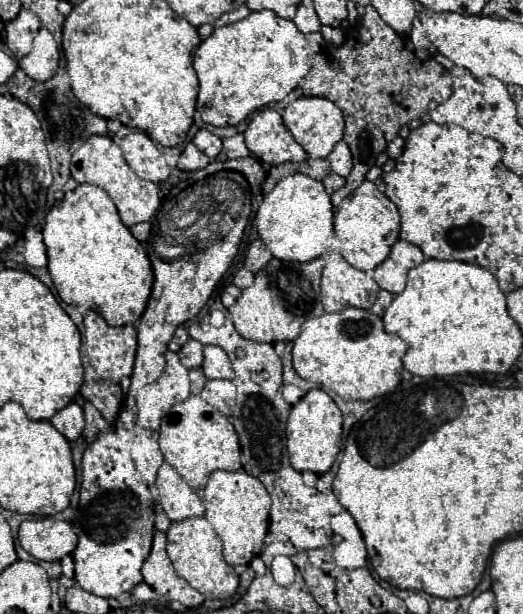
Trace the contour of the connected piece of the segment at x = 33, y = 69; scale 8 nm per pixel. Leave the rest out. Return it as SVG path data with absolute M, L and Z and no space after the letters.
M44 28L38 30L32 50L18 60L20 68L34 80L48 80L54 76L60 60L60 50L52 38L52 34Z

